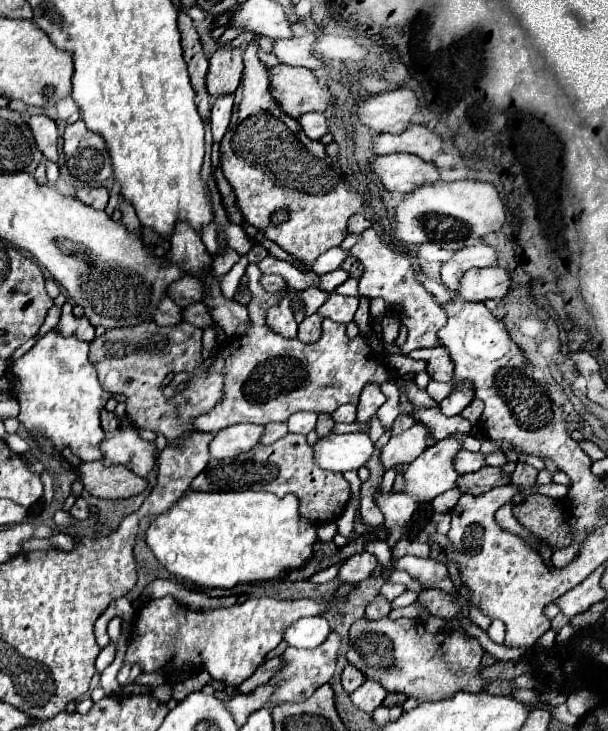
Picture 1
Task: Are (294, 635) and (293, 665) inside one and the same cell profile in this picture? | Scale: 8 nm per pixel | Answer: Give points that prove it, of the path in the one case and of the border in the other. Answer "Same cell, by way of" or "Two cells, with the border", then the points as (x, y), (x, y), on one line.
Two cells, with the border (289, 647), (299, 649), (312, 649), (321, 646), (322, 642), (325, 642), (326, 638), (331, 634), (331, 631)

